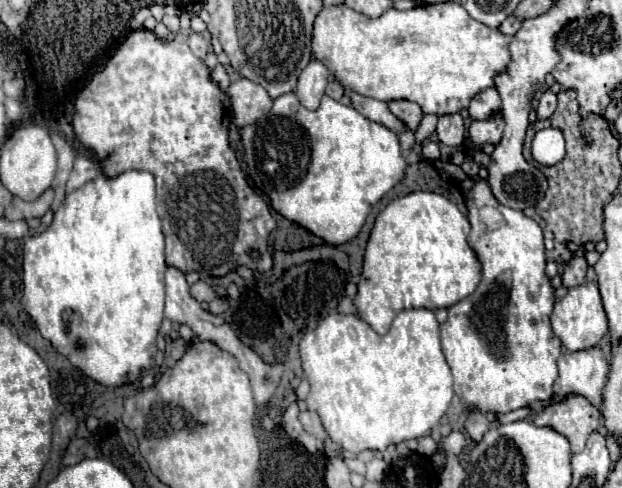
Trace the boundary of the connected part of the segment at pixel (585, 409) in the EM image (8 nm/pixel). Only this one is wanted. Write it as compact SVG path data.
M568 394L534 416L536 426L550 426L570 440L572 452L582 452L588 436L600 426L600 410L584 396Z

